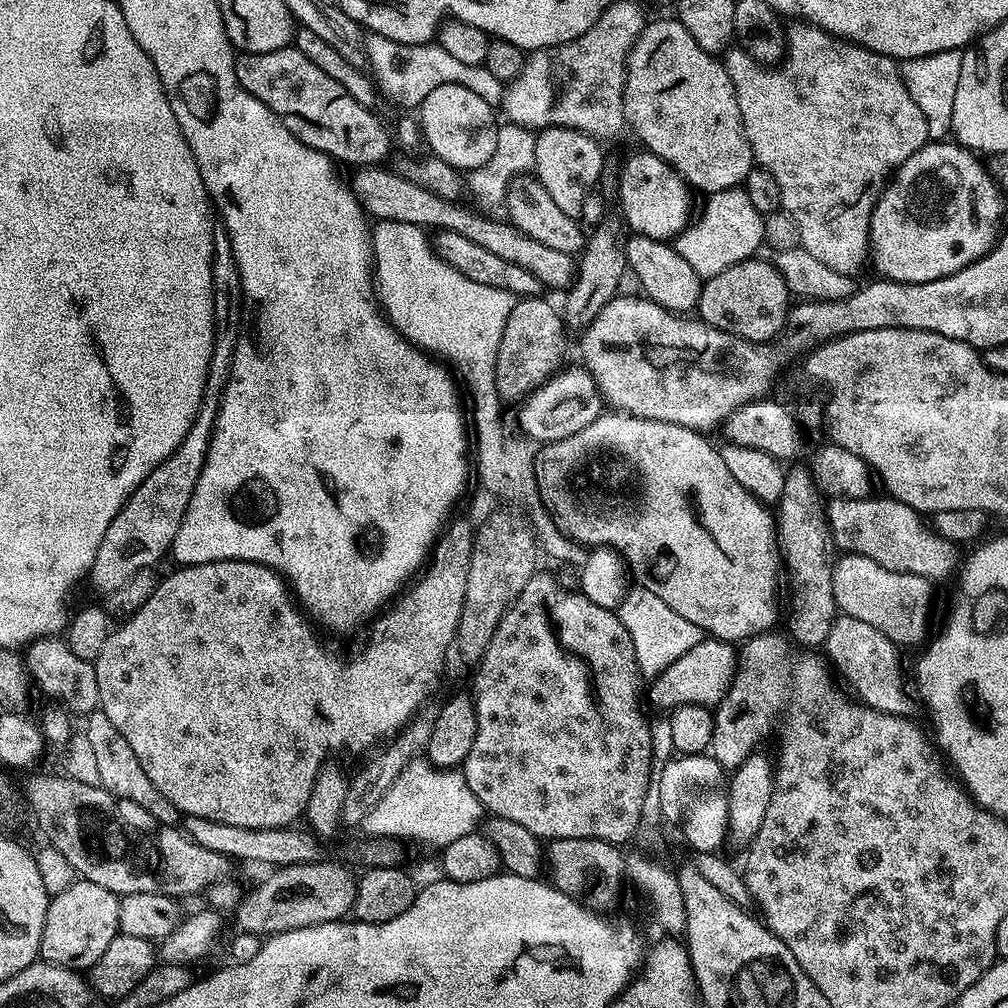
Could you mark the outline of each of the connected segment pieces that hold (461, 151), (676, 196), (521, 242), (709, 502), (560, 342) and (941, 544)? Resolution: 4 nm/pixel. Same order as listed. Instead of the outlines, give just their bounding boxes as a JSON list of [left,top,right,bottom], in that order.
[[419,85,498,170],[619,150,693,242],[354,166,578,289],[535,411,782,642],[496,299,566,401],[826,494,957,582]]

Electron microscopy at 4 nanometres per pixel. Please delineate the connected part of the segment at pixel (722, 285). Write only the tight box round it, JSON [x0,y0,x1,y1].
[698,259,790,344]

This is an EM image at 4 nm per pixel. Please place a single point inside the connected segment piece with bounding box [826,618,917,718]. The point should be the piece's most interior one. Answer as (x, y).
(871, 662)

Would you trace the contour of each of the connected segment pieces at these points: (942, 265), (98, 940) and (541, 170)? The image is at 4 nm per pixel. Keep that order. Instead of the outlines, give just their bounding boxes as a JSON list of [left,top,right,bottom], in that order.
[[870,142,1005,284],[39,878,121,970],[533,128,605,217]]

